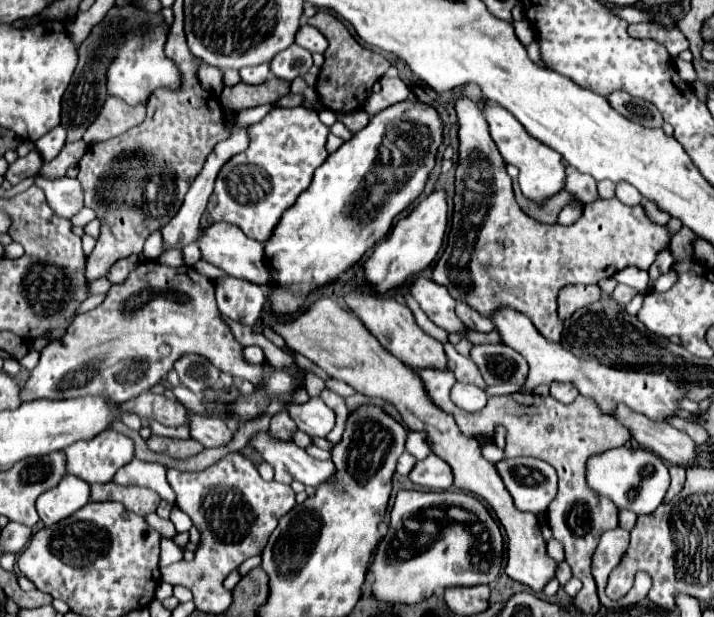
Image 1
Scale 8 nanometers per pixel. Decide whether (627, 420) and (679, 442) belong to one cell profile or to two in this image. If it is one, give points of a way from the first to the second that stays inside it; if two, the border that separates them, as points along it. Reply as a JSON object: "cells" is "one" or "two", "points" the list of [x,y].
{"cells":"one","points":[[653,433]]}

